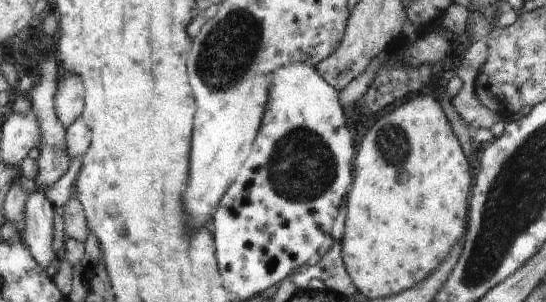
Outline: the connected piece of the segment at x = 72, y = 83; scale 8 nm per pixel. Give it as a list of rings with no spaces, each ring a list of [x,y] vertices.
[[[66,71],[64,78],[60,78],[60,88],[57,96],[57,111],[66,130],[76,124],[84,116],[84,80],[78,74]]]

